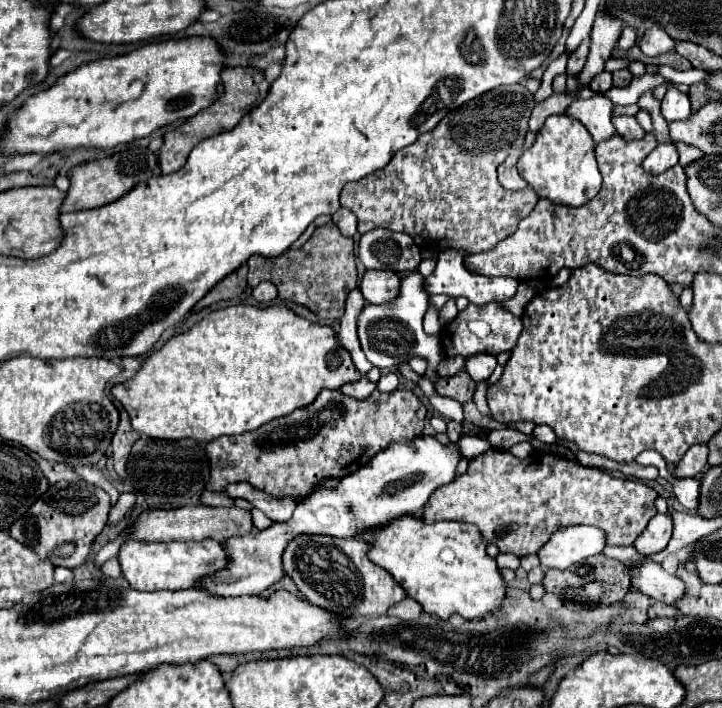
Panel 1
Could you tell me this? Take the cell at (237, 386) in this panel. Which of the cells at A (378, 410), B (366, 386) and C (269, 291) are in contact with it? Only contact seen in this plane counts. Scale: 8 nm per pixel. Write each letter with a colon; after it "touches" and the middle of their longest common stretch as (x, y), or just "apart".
A: touches (273, 418)
B: touches (351, 381)
C: touches (262, 305)

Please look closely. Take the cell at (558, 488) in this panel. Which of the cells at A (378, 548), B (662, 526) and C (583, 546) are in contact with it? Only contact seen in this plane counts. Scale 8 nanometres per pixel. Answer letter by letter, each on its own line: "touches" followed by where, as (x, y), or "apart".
A: touches (455, 521)
B: touches (645, 528)
C: touches (574, 525)

